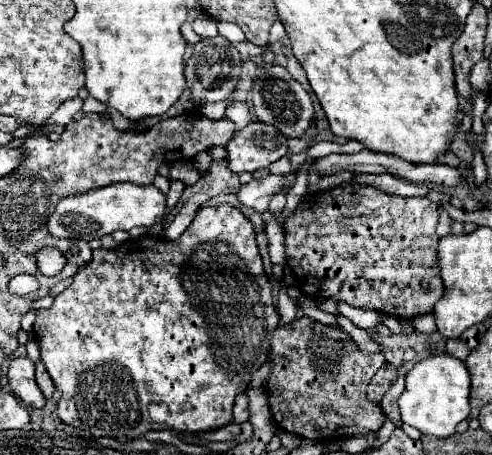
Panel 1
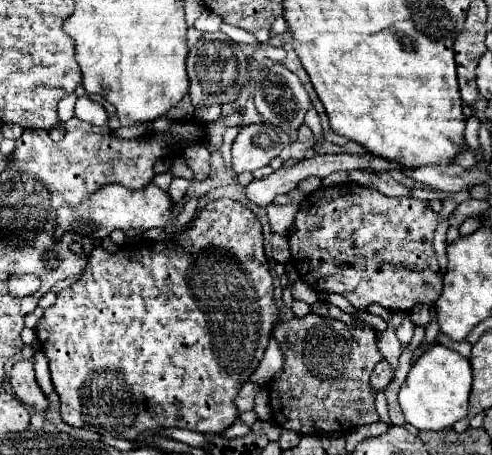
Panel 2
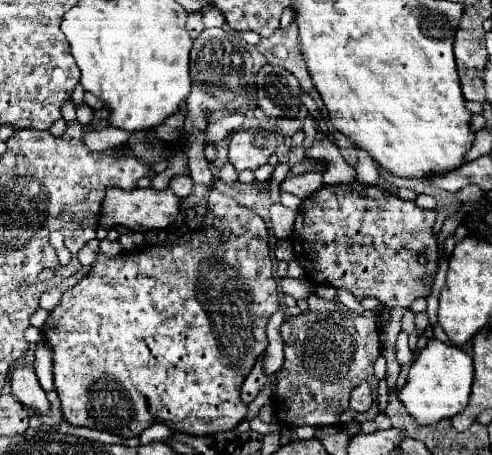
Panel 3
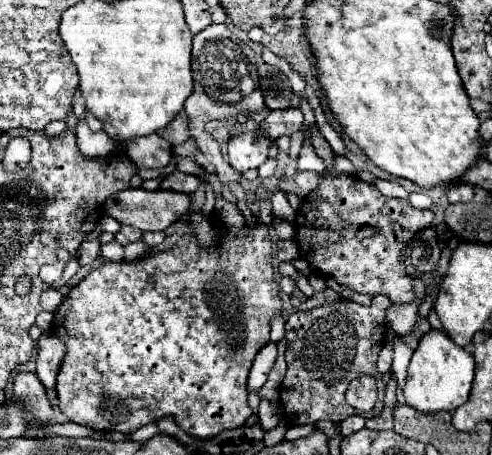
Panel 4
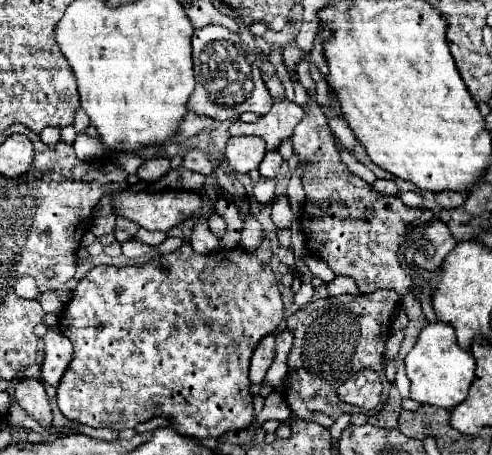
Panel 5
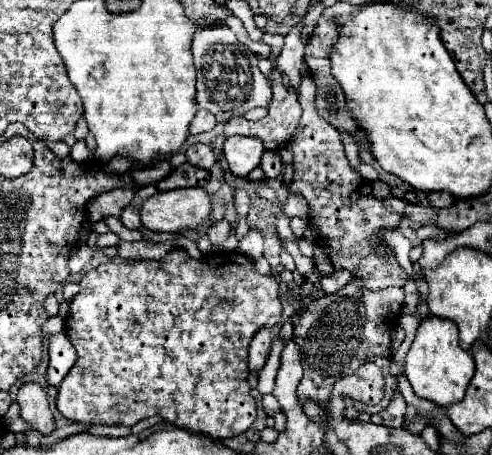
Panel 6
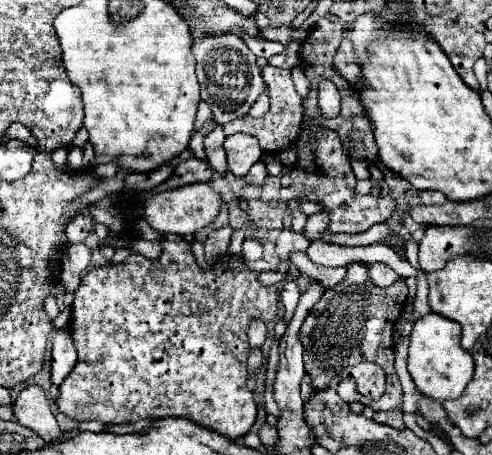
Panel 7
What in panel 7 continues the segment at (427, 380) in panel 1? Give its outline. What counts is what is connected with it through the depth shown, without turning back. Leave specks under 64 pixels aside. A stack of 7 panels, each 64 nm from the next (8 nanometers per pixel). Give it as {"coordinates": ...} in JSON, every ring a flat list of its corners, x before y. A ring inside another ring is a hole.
{"coordinates":[[426,314,414,324,410,334,410,350,408,350,408,372,414,380,416,390,422,396,434,398,438,402,456,400,462,396,466,384,474,376,474,360,460,346,460,324,454,320,442,318,440,314]]}

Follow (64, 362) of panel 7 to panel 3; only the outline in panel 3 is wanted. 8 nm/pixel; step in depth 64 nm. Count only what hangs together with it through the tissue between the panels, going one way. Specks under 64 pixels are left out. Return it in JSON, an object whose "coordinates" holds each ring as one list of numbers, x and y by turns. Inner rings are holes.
{"coordinates":[[40,342,36,346,36,362,34,362,34,370,38,376,40,386,50,392,54,390,54,376,52,376,52,348,48,348,48,344]]}

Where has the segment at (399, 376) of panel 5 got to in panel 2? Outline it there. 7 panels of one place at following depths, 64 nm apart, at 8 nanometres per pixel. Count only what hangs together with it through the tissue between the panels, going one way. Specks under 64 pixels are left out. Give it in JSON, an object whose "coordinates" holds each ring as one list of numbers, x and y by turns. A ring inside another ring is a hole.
{"coordinates":[[406,316,406,318,404,318,404,322,398,326,396,336,400,338,400,342,402,342,402,344,408,344,408,342,412,340,412,336,414,336,414,324,412,324,410,316]]}

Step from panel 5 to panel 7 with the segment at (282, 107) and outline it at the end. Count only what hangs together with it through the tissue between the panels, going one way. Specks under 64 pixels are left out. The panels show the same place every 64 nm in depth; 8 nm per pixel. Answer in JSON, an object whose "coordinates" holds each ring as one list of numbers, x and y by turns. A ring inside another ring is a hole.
{"coordinates":[[266,66,262,70,264,82,268,84,268,94,270,94,270,110,268,114,264,114,262,118,250,118,250,116,242,116,238,120,232,120,228,124,224,124,224,134,232,136,236,132,246,132,252,134,260,140,260,146,264,152,280,152,288,146,292,146,296,142,296,136,300,134,300,124,302,124,302,100,294,88,294,82,290,78,288,70,282,68,274,68,274,66]]}

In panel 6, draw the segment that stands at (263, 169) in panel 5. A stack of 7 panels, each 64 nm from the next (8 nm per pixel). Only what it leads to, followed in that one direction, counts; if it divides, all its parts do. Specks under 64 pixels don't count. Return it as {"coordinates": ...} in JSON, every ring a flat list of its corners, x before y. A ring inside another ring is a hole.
{"coordinates":[[266,152,262,156,260,168,262,168,266,178,278,178,280,172,282,172,282,158,280,158,280,154,278,152]]}

